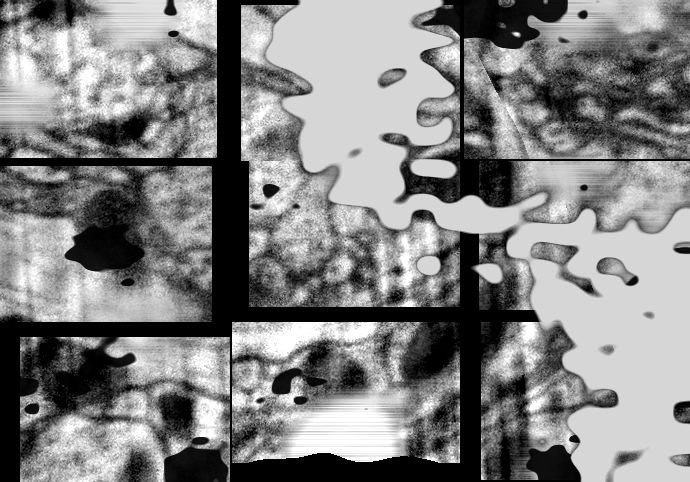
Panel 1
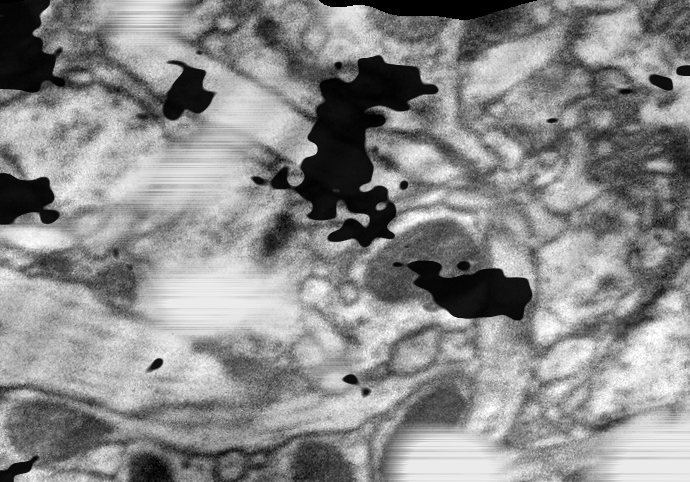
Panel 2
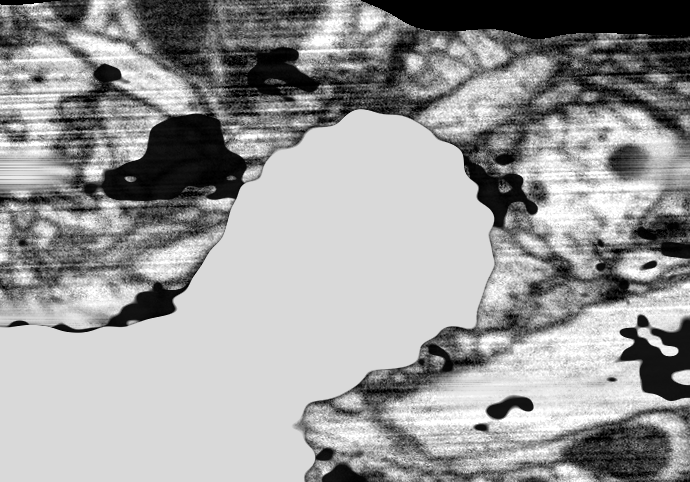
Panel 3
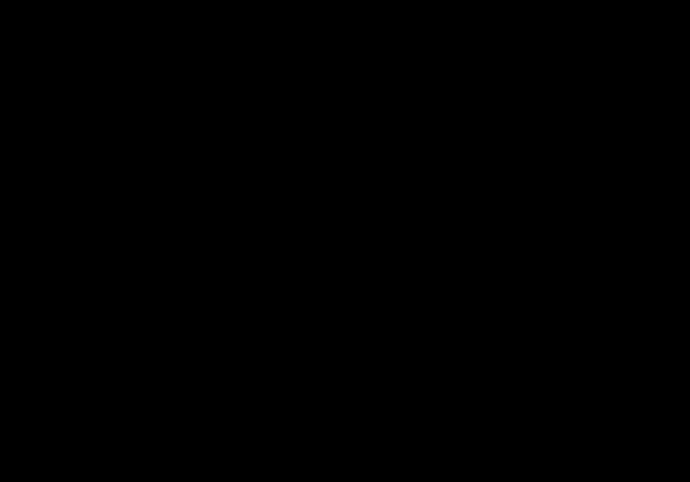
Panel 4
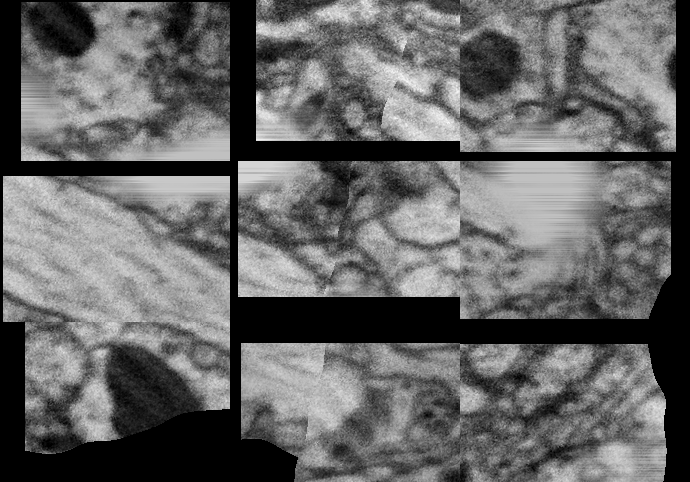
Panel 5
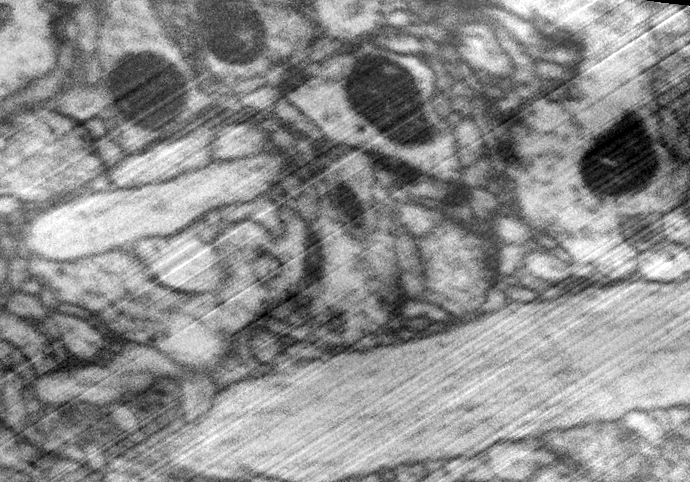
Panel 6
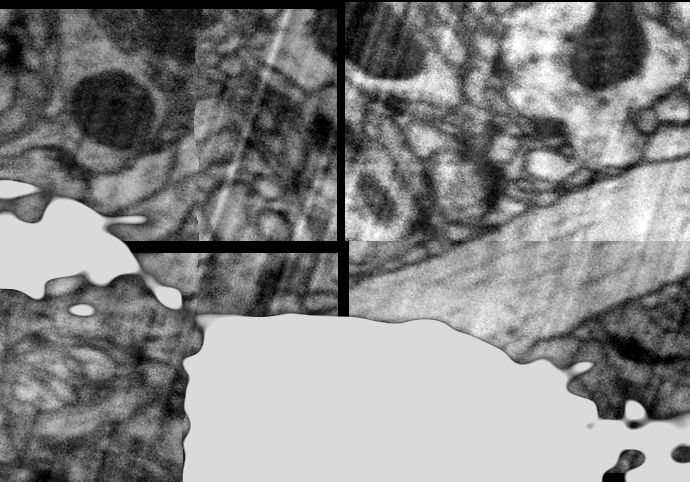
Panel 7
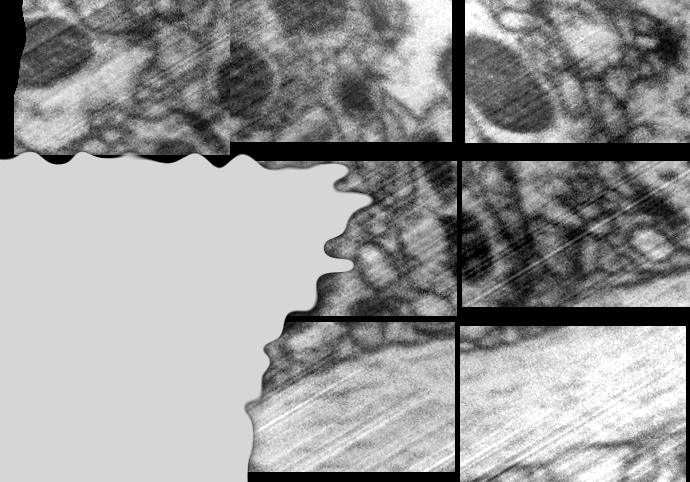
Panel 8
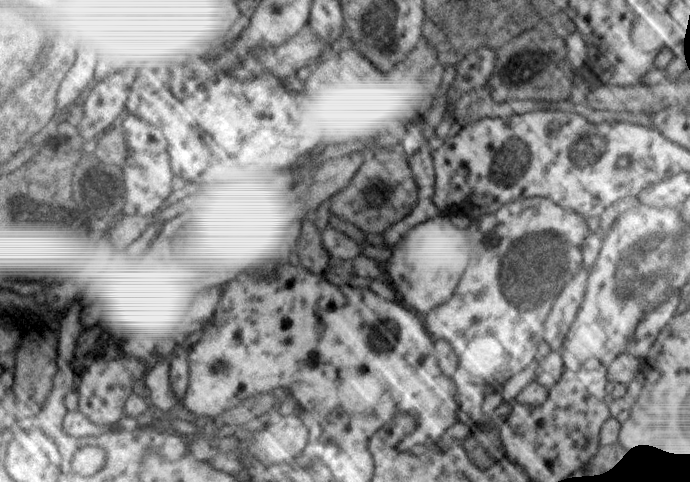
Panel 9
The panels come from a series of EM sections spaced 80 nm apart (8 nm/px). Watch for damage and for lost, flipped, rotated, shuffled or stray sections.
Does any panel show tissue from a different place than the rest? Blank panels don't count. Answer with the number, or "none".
9

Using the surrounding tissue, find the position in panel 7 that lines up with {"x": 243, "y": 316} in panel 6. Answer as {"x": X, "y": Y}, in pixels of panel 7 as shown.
{"x": 254, "y": 282}

